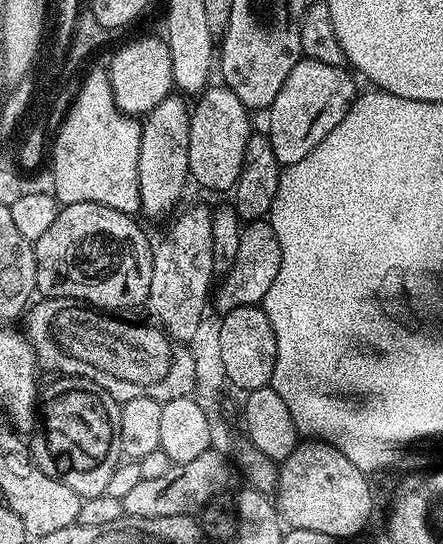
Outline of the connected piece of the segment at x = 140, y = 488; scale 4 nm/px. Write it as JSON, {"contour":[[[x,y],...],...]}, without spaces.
{"contour":[[[209,449],[194,457],[194,461],[173,463],[162,477],[142,479],[132,487],[124,500],[125,516],[134,517],[178,517],[179,515],[195,516],[203,511],[206,504],[213,502],[216,495],[228,483],[229,460],[217,449]]]}

